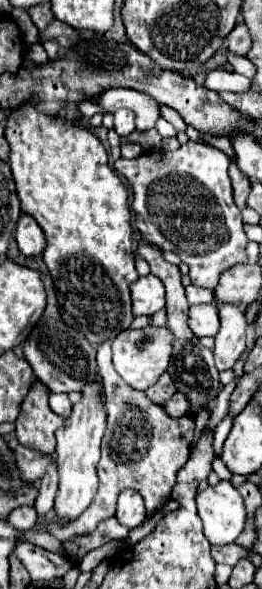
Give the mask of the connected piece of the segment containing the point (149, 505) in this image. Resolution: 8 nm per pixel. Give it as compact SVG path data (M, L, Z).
M110 344L98 346L98 372L108 396L108 428L102 440L102 458L98 462L98 494L88 506L88 510L72 524L50 524L48 530L58 540L74 540L96 530L96 526L115 516L116 498L124 488L134 488L142 494L148 514L156 512L162 504L170 500L172 488L176 484L178 470L186 464L190 456L190 442L194 438L194 418L190 414L174 418L164 406L154 404L146 392L130 388L112 366Z

